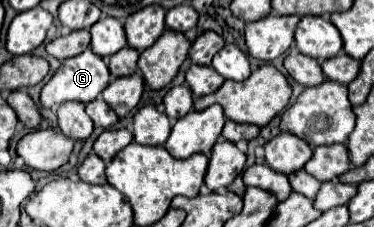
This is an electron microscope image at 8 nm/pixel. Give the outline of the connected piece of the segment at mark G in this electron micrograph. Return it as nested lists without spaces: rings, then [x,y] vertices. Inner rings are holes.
[[[90,48],[84,50],[82,54],[74,56],[74,58],[66,58],[62,62],[62,66],[58,68],[58,72],[44,84],[42,88],[42,94],[40,94],[40,104],[44,108],[56,108],[64,102],[82,102],[82,104],[88,104],[92,100],[96,100],[102,90],[106,88],[106,84],[110,82],[110,72],[108,72],[108,66],[104,62],[102,56],[94,54]]]

